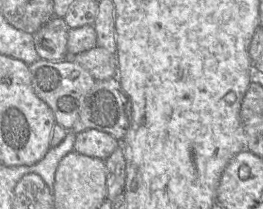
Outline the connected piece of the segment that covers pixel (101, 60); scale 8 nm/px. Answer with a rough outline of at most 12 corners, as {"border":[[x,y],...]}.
{"border":[[94,48],[68,55],[95,80],[117,77],[117,57]]}

